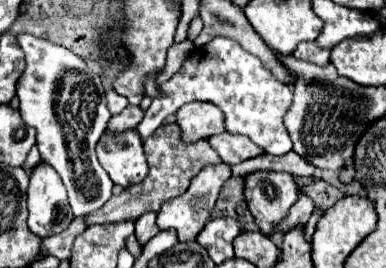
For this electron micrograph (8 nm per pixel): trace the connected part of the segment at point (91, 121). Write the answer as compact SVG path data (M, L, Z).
M20 34L18 44L26 56L26 70L18 78L16 96L20 98L20 116L38 132L38 148L42 160L60 174L74 216L86 216L102 208L110 196L114 182L104 172L96 156L96 144L112 118L100 74L88 66L84 58L62 44Z

